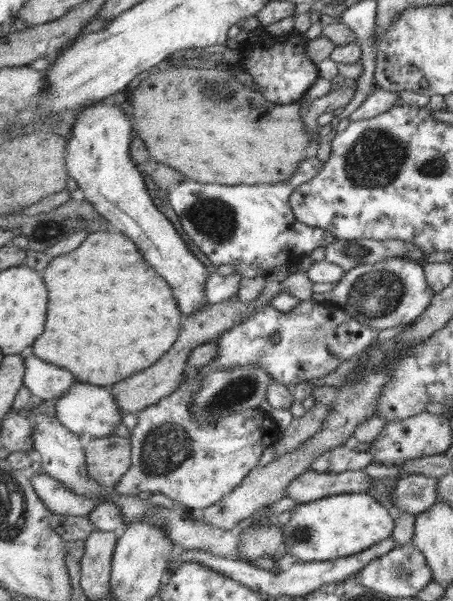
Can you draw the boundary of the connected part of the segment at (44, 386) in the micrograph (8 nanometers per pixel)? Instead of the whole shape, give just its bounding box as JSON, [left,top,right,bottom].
[24,352,80,401]

